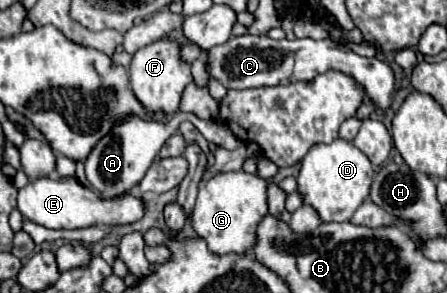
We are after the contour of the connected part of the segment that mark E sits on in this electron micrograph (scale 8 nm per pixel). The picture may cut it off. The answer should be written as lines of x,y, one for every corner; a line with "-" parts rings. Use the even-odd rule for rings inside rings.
38,178
34,182
30,182
28,186
24,186
18,192
18,210
22,212
24,218
42,224
46,228
86,228
86,226
94,226
94,224
106,224
106,226
114,226
114,224
132,224
136,220
142,218
144,214
144,206
140,198
134,198
130,194
122,196
122,198
114,198
110,202
98,198
98,194
94,194
94,190
82,186
76,178

